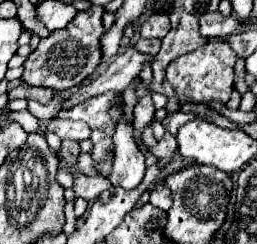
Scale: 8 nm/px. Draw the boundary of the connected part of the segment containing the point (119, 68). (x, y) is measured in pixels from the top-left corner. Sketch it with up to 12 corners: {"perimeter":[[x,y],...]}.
{"perimeter":[[124,48],[102,76],[62,102],[72,108],[104,92],[124,92],[154,56]]}

